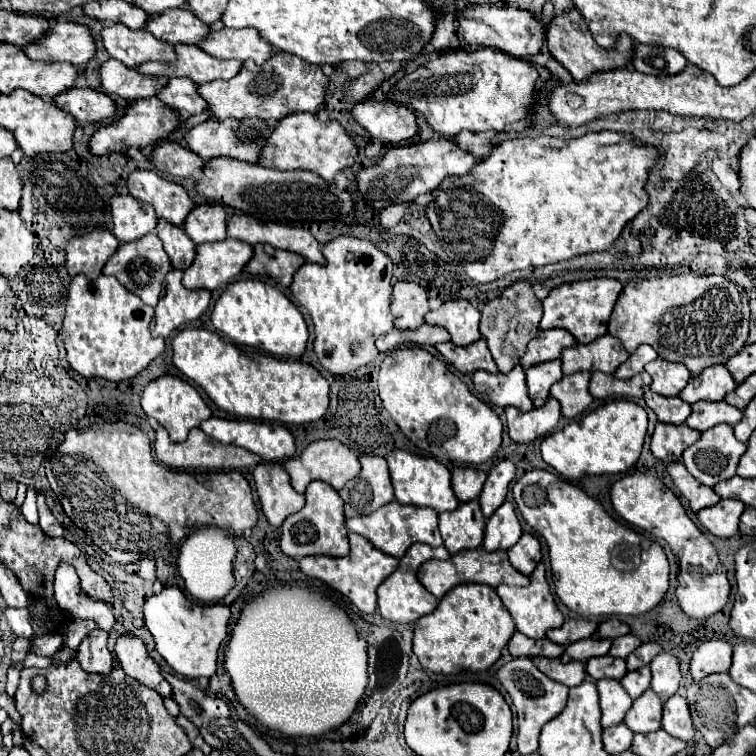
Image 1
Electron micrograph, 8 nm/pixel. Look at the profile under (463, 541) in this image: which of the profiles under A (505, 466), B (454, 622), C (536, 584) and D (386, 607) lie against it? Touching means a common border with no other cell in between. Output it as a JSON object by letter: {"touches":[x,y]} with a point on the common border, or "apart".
{"A":{"touches":[481,509]},"B":"apart","C":"apart","D":{"touches":[447,549]}}

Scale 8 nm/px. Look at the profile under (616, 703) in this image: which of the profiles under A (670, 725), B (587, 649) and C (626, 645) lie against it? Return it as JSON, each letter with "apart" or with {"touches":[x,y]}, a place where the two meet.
{"A":"apart","B":"apart","C":"apart"}

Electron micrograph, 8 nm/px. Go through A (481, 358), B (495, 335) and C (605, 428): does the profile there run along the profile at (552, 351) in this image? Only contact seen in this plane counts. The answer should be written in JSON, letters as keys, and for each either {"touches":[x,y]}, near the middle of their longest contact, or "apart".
{"A":"apart","B":{"touches":[526,346]},"C":"apart"}

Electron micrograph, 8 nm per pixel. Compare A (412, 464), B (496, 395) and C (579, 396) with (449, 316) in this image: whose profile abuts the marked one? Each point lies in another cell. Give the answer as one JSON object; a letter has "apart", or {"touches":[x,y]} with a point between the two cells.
{"A":"apart","B":"apart","C":"apart"}

